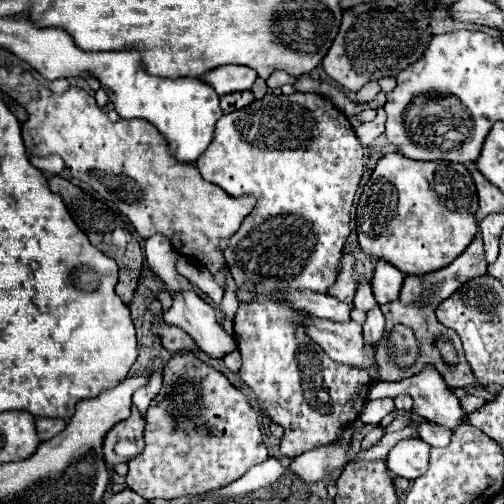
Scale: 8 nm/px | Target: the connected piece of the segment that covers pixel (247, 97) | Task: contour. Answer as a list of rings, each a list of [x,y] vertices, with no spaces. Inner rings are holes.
[[[252,91],[230,93],[230,95],[226,95],[226,97],[220,97],[220,105],[222,105],[222,111],[224,111],[224,113],[230,113],[230,111],[236,111],[236,109],[242,109],[244,105],[250,105],[252,101],[254,101]]]

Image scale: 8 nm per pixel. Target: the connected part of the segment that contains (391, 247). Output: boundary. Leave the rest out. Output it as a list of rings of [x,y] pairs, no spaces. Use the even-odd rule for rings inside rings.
[[[386,153],[372,171],[368,183],[364,185],[356,209],[356,231],[360,249],[374,259],[388,261],[404,275],[424,275],[430,271],[438,271],[446,267],[452,259],[456,259],[474,239],[478,231],[478,223],[474,219],[476,211],[476,185],[466,165],[448,161],[412,161],[400,153]]]

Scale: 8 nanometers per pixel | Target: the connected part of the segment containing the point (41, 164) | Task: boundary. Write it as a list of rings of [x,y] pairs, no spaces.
[[[48,155],[48,157],[30,157],[30,161],[32,161],[32,165],[36,165],[48,177],[54,177],[64,169],[64,161],[60,157],[52,157],[52,155]]]

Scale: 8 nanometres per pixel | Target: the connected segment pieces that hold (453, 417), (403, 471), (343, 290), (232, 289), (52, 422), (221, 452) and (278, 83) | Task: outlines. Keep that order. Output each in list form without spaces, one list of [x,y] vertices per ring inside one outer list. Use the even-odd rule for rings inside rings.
[[[426,365],[420,373],[408,377],[408,379],[402,379],[394,385],[372,385],[368,389],[368,399],[382,399],[382,397],[396,397],[400,393],[408,393],[412,399],[414,399],[414,413],[420,415],[422,419],[432,419],[448,429],[456,429],[460,423],[462,423],[462,409],[460,409],[460,403],[458,403],[458,397],[450,391],[450,387],[446,387],[442,375],[436,371],[434,365]]]
[[[400,439],[388,453],[388,469],[406,479],[416,479],[428,469],[430,447],[422,439]]]
[[[346,241],[344,245],[344,257],[342,257],[342,271],[336,279],[336,283],[332,285],[332,291],[328,291],[332,297],[352,305],[354,301],[354,295],[356,295],[356,277],[354,277],[354,255],[350,251],[350,243]]]
[[[226,273],[226,287],[224,287],[224,299],[222,299],[222,311],[226,313],[226,317],[234,319],[234,313],[238,309],[238,301],[236,301],[236,283],[234,279]]]
[[[36,419],[36,433],[40,441],[48,441],[66,427],[64,419]]]
[[[192,353],[174,355],[164,367],[164,385],[152,399],[146,413],[144,441],[146,447],[140,455],[130,459],[126,485],[144,499],[172,499],[186,493],[202,493],[226,483],[232,483],[248,467],[268,459],[268,449],[258,425],[258,411],[246,401],[246,397],[230,385],[230,381],[214,367],[206,365]]]
[[[274,71],[274,73],[268,77],[266,83],[268,83],[270,89],[278,89],[278,87],[282,87],[282,85],[286,85],[286,83],[294,85],[294,83],[296,83],[296,77],[290,75],[290,73],[286,73],[286,71]]]

